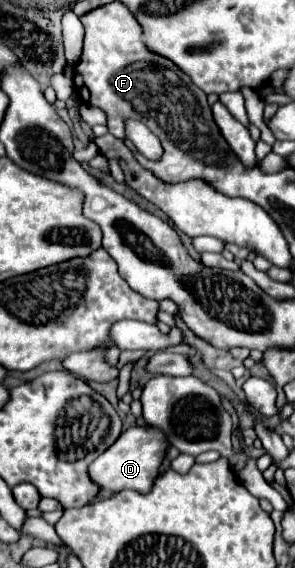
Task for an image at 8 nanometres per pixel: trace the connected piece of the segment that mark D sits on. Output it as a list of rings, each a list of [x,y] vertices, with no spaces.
[[[129,428],[125,430],[101,456],[97,456],[89,466],[89,478],[103,490],[121,492],[121,490],[135,490],[147,494],[159,474],[159,466],[167,448],[167,440],[157,428]]]

